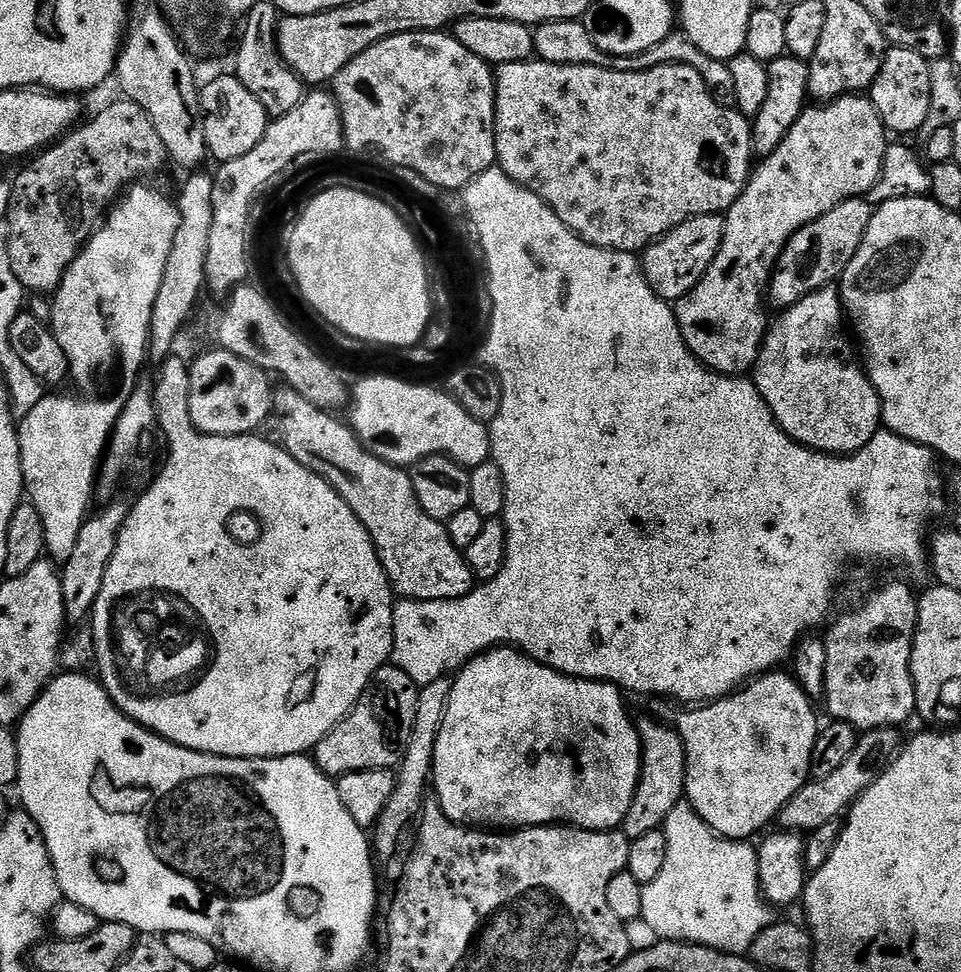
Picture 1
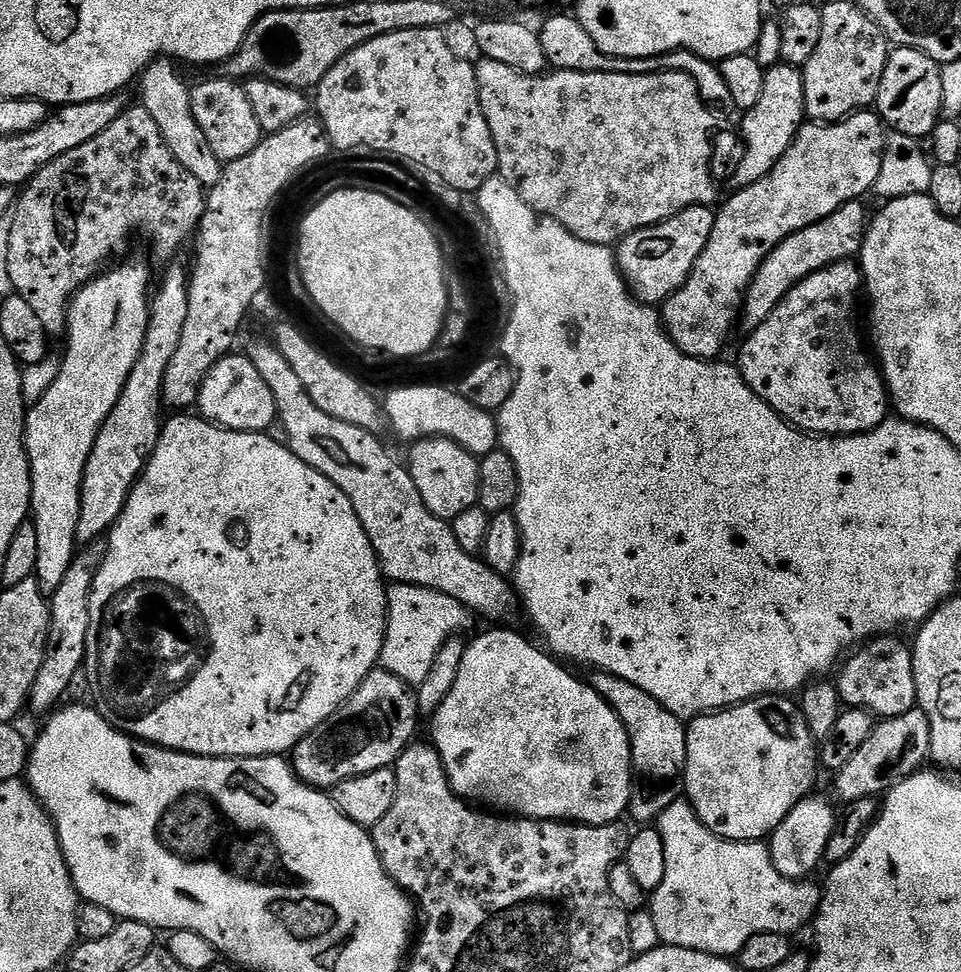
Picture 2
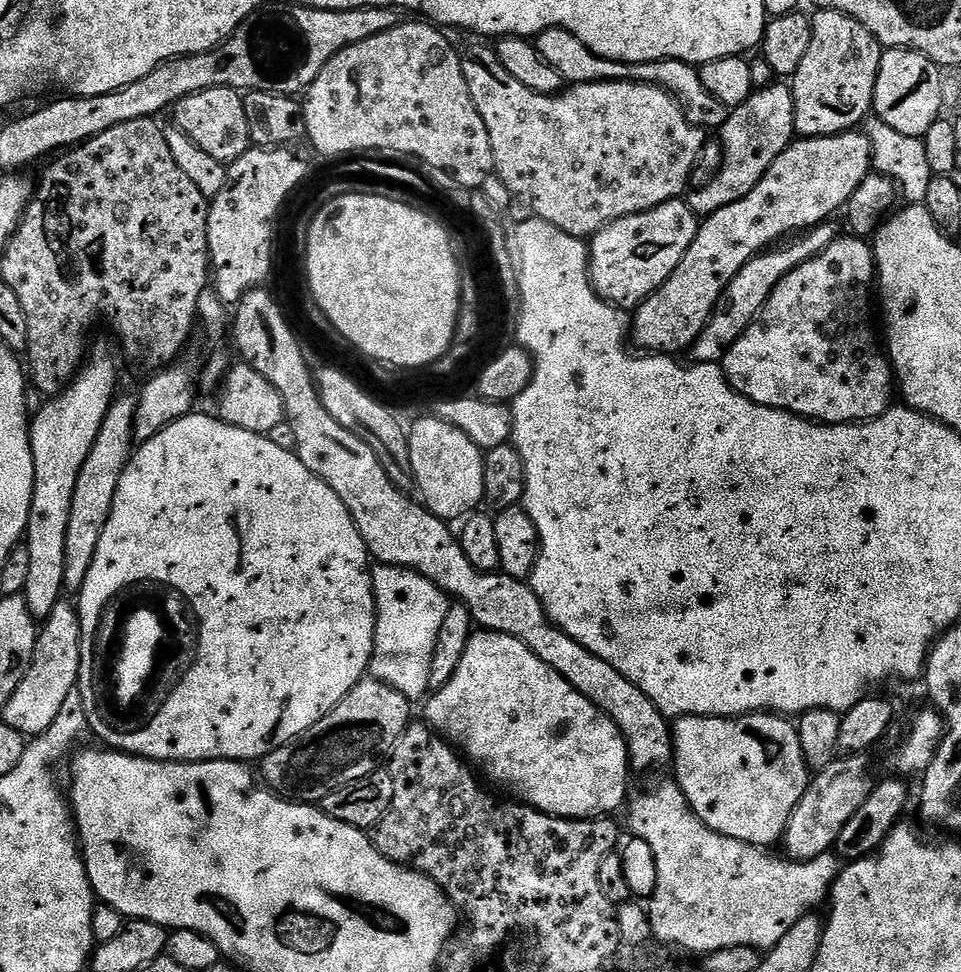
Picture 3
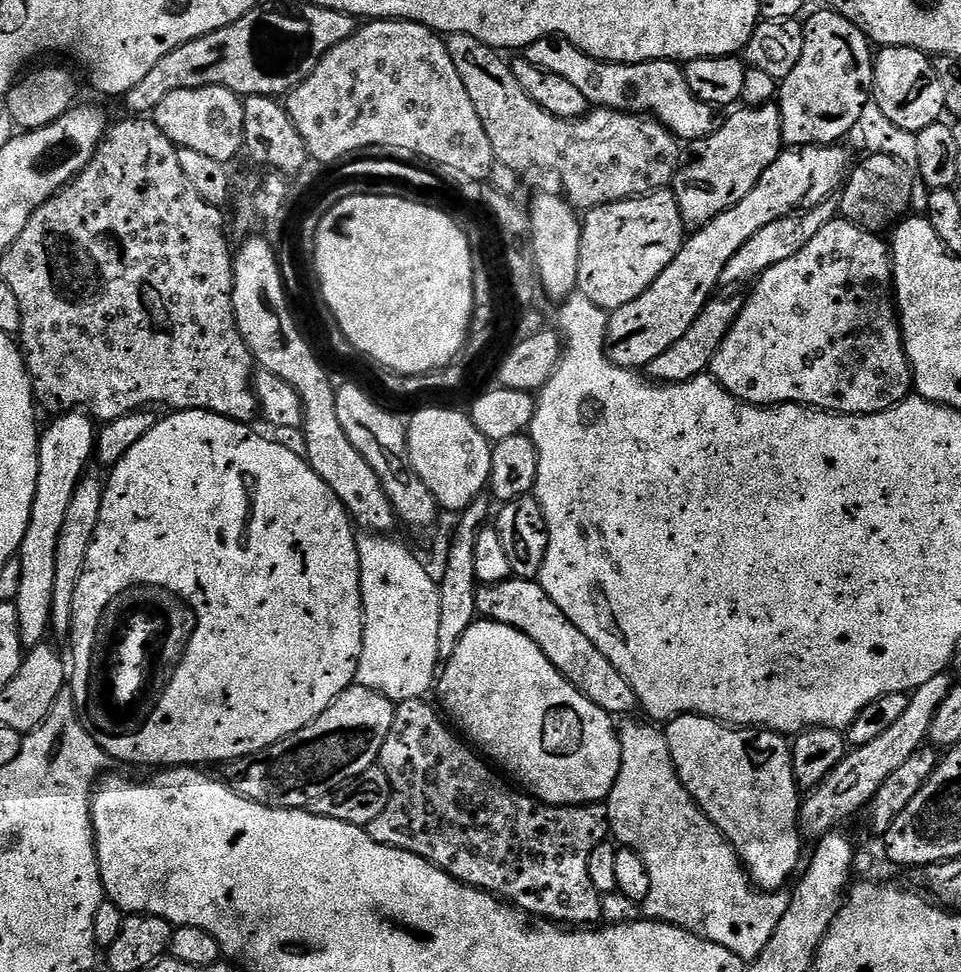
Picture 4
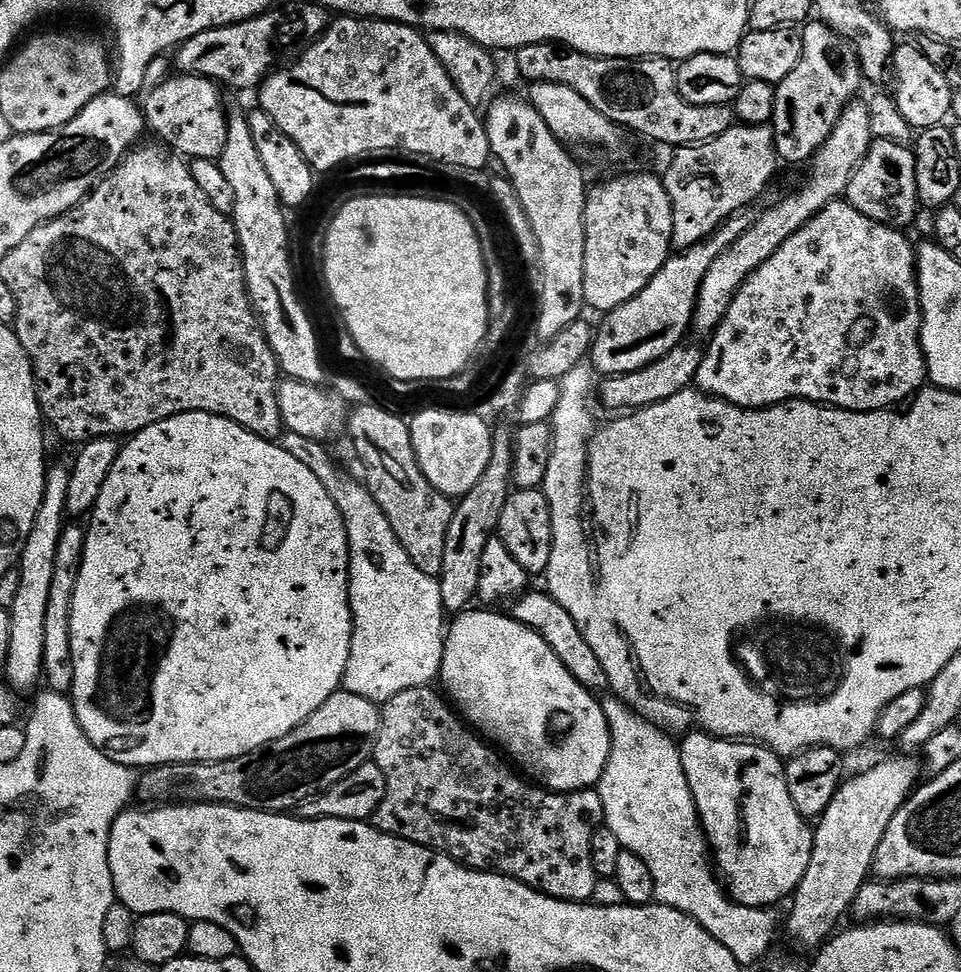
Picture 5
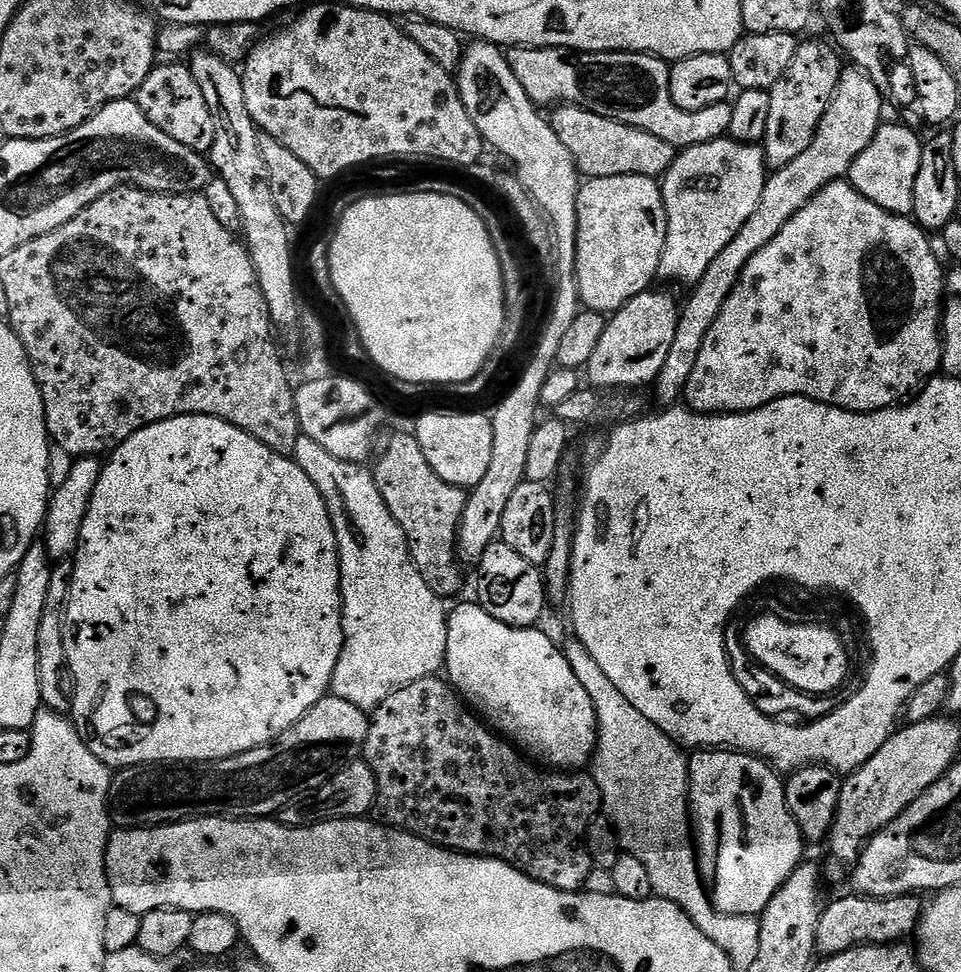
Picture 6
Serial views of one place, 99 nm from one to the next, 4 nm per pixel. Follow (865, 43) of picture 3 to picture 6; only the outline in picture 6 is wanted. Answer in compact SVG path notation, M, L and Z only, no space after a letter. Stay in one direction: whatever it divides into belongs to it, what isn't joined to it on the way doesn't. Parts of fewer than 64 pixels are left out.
M808 40L797 43L794 62L786 66L786 74L770 90L770 119L766 122L766 134L762 141L764 158L769 169L790 166L798 154L814 142L818 122L834 98L834 90L840 81L842 56L831 43L823 44L820 40Z

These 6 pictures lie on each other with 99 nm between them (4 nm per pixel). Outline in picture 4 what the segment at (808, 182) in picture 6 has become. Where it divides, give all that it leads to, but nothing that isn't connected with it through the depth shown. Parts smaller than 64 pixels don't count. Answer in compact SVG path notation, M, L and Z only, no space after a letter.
M824 198L819 202L821 204L814 205L809 212L801 211L778 222L770 222L770 226L762 226L762 230L758 230L758 234L754 234L754 238L750 238L750 242L745 242L742 250L738 250L738 254L734 254L734 258L726 262L726 270L722 270L720 284L726 286L746 283L747 285L755 281L756 277L762 275L770 266L778 266L778 262L786 262L786 258L794 258L794 254L798 254L798 250L802 250L802 246L806 246L806 242L810 242L810 238L814 238L814 234L818 234L822 226L837 219L840 211L839 199Z

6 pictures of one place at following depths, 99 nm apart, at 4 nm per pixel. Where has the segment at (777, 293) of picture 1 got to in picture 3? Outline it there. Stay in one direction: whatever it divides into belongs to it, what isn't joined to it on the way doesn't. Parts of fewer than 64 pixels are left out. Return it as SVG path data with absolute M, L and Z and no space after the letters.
M832 222L817 224L816 227L807 229L803 234L789 239L787 241L788 248L776 246L771 250L761 252L750 262L746 262L746 266L742 266L742 270L738 270L738 274L734 274L734 278L730 278L730 282L722 290L712 317L706 322L702 334L692 343L691 359L697 364L720 364L724 355L730 350L730 346L734 346L734 342L738 342L738 338L742 338L742 334L746 334L750 322L754 322L754 318L760 313L762 306L766 306L766 302L778 286L778 282L782 282L782 278L786 278L786 274L790 274L790 270L802 266L802 262L810 262L810 258L822 254L822 250L826 250L826 246L830 246L830 242L834 242L836 239L838 239L838 231L836 232Z

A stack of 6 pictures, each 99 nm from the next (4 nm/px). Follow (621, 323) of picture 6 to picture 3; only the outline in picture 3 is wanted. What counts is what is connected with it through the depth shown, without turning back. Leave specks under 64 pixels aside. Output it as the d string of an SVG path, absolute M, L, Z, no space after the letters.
M853 130L839 132L836 136L793 139L788 148L782 150L778 158L774 158L770 170L766 170L758 186L754 186L754 190L750 190L746 198L738 198L738 202L730 202L730 206L722 206L722 210L703 217L694 242L690 242L690 250L686 250L682 262L678 262L674 274L670 274L670 278L657 292L643 300L635 309L636 317L631 317L630 336L634 344L636 340L637 346L640 347L637 349L648 354L687 353L692 343L702 334L706 322L712 317L722 290L728 285L730 278L734 278L734 274L738 274L738 270L746 266L746 262L750 262L769 246L791 237L797 230L814 228L817 224L823 224L832 218L839 208L841 211L847 205L854 190L862 186L862 182L873 168L871 144L863 131Z

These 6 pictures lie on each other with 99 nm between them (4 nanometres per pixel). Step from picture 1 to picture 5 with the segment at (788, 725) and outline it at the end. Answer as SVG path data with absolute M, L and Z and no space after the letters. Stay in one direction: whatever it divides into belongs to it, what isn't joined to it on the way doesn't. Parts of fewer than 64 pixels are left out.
M699 730L689 731L679 741L679 746L682 766L686 770L686 782L690 782L690 790L694 794L694 802L700 815L700 824L704 827L704 835L708 838L715 867L718 869L719 875L726 885L728 895L742 906L750 906L751 908L771 909L773 906L776 906L772 904L778 903L779 900L787 901L802 882L802 874L806 874L806 866L810 866L813 829L810 827L809 821L798 814L798 810L790 798L790 790L786 786L786 774L784 773L785 761L762 744L741 742L739 740L721 740L718 736L710 736L707 732Z

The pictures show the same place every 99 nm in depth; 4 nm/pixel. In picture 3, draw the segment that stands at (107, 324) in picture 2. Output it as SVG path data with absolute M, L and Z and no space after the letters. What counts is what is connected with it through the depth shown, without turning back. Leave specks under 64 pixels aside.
M100 344L93 352L91 349L90 358L85 359L71 384L60 395L44 402L40 413L37 416L35 413L31 417L34 494L26 533L26 547L30 550L30 575L26 578L22 595L30 614L35 616L37 621L43 622L50 614L50 610L54 610L56 603L62 599L66 566L66 522L70 522L70 502L74 502L74 486L78 483L78 470L82 470L82 462L86 462L86 454L90 454L90 446L94 446L94 438L98 438L98 430L102 430L102 422L117 392L116 360L112 357L111 350L106 345Z

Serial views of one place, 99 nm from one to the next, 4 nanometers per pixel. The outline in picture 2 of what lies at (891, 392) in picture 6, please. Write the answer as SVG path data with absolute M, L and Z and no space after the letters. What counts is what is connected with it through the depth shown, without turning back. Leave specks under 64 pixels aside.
M843 260L837 264L826 266L814 274L810 274L810 278L798 282L798 286L794 286L794 290L790 290L790 294L786 294L786 298L782 298L782 302L776 307L774 314L770 314L770 318L766 318L766 322L762 322L762 326L758 326L758 330L747 333L745 340L748 341L740 348L738 367L740 377L744 379L746 386L750 386L750 390L754 390L754 394L758 394L758 398L762 398L762 402L769 404L783 420L788 421L793 428L799 428L801 432L818 436L856 436L859 432L872 432L882 421L889 419L890 401L888 389L884 387L883 375L877 361L869 353L869 357L864 353L864 348L860 345L860 336L856 333L855 326L852 325L852 307L856 304L856 295L861 295L861 292L862 272L855 263Z

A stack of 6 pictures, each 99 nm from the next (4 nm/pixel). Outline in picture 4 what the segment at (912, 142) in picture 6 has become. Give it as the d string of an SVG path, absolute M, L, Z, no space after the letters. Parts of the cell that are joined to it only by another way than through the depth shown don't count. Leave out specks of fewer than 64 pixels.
M882 153L865 155L860 165L853 167L846 177L846 183L839 193L839 215L856 224L862 230L877 234L895 229L901 220L909 215L911 209L912 178L909 165Z

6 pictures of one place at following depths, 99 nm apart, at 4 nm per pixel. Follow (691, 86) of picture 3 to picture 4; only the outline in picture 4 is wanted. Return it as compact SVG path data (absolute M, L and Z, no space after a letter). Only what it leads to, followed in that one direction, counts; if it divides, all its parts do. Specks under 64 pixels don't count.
M543 36L538 42L529 44L523 49L523 59L530 62L530 66L538 66L546 74L559 74L571 82L580 93L588 99L589 105L596 108L612 108L615 112L634 112L651 116L662 126L672 131L672 135L681 142L697 140L703 142L720 129L722 116L719 116L717 109L711 104L702 102L690 90L690 86L684 77L684 69L675 60L647 60L637 64L605 64L603 60L595 60L592 56L586 55L578 46L574 46L569 40Z

